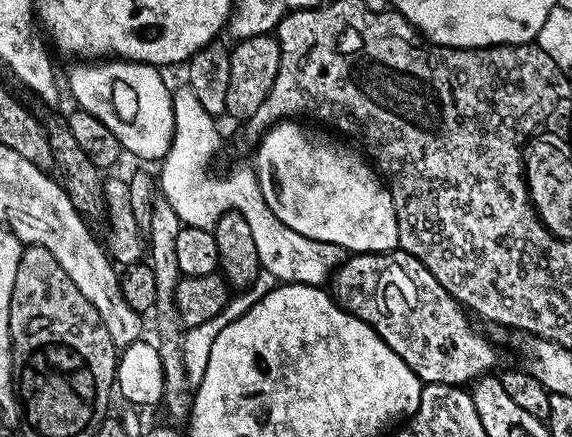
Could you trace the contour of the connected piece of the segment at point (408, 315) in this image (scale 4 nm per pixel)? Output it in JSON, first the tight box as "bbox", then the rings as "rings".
{"bbox":[330,248,496,387],"rings":[[[397,248],[388,250],[385,254],[352,254],[336,269],[336,273],[332,275],[330,279],[330,293],[332,297],[336,299],[337,304],[340,305],[347,314],[353,314],[358,320],[362,320],[370,328],[374,328],[374,332],[377,336],[420,377],[421,383],[463,387],[465,384],[471,384],[475,382],[477,378],[491,375],[493,371],[495,371],[492,369],[496,366],[496,350],[492,347],[491,340],[488,339],[482,331],[475,330],[475,328],[472,327],[471,320],[473,321],[473,319],[470,317],[469,311],[461,306],[460,303],[452,297],[450,292],[446,292],[446,288],[442,288],[442,284],[438,284],[436,277],[434,277],[414,255],[407,254],[404,250]]]}

